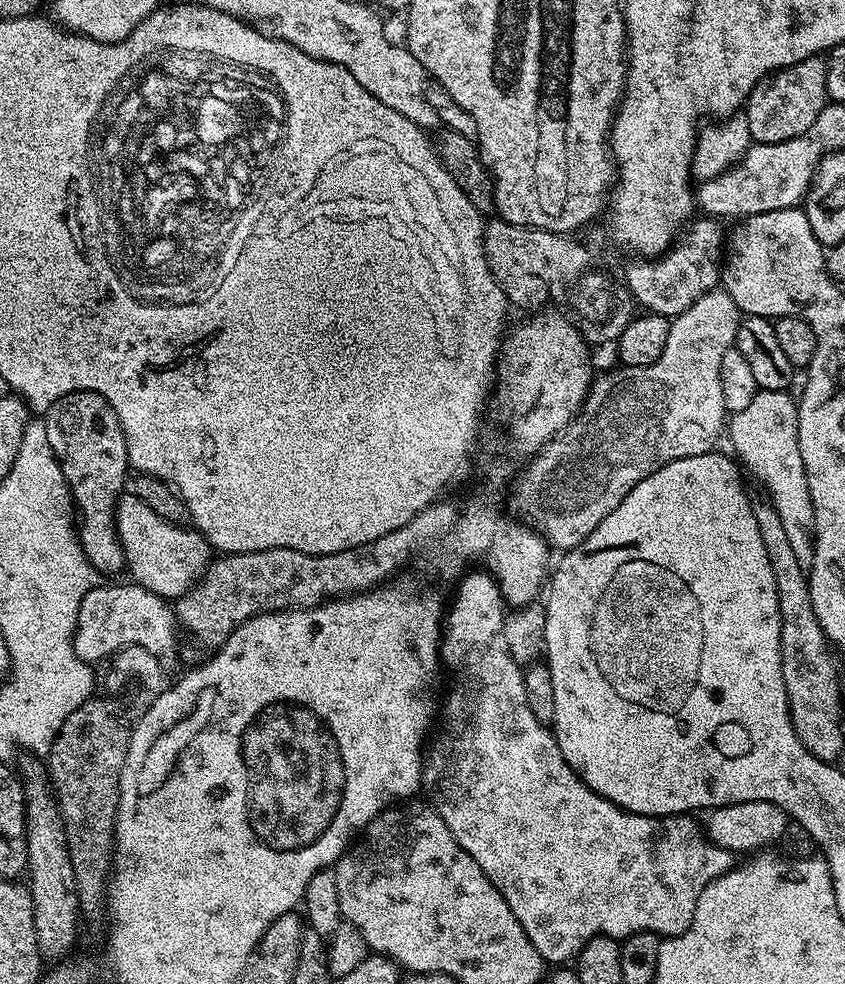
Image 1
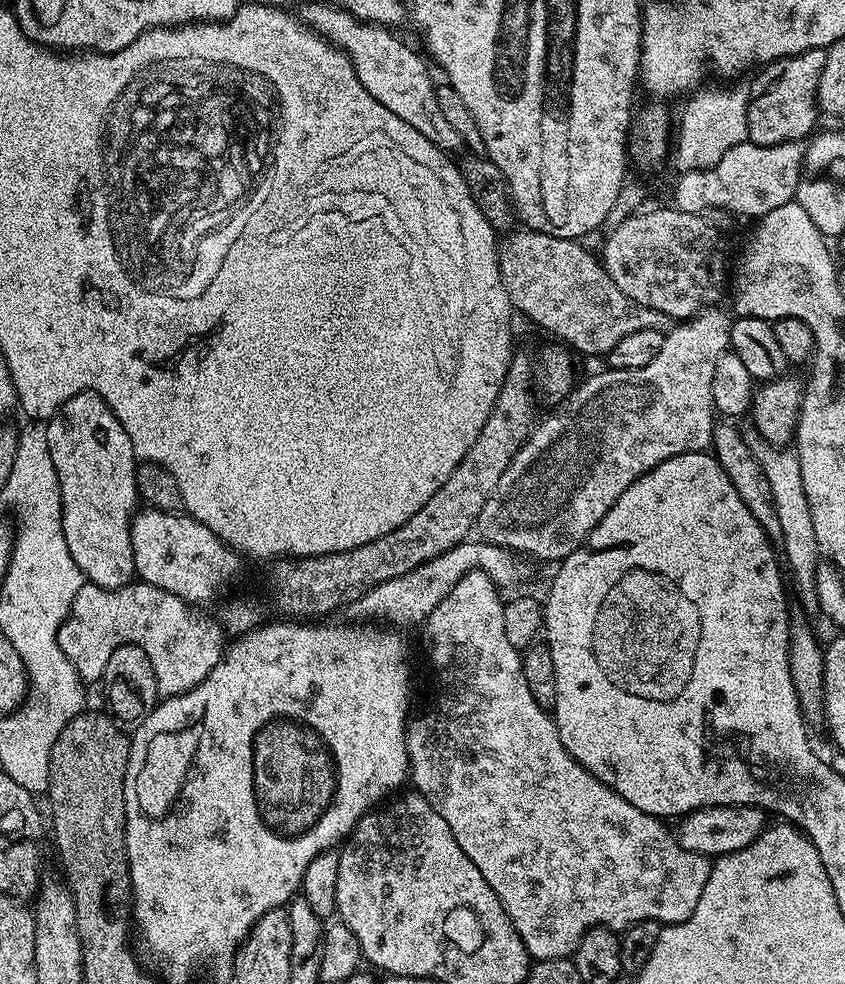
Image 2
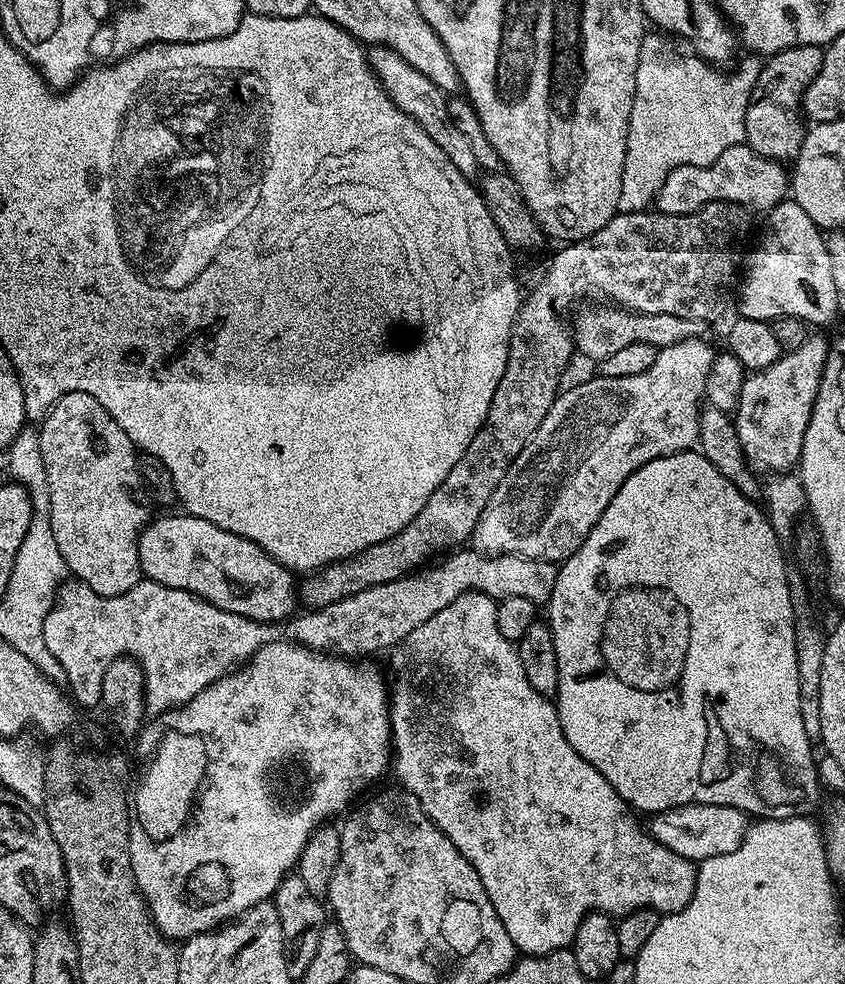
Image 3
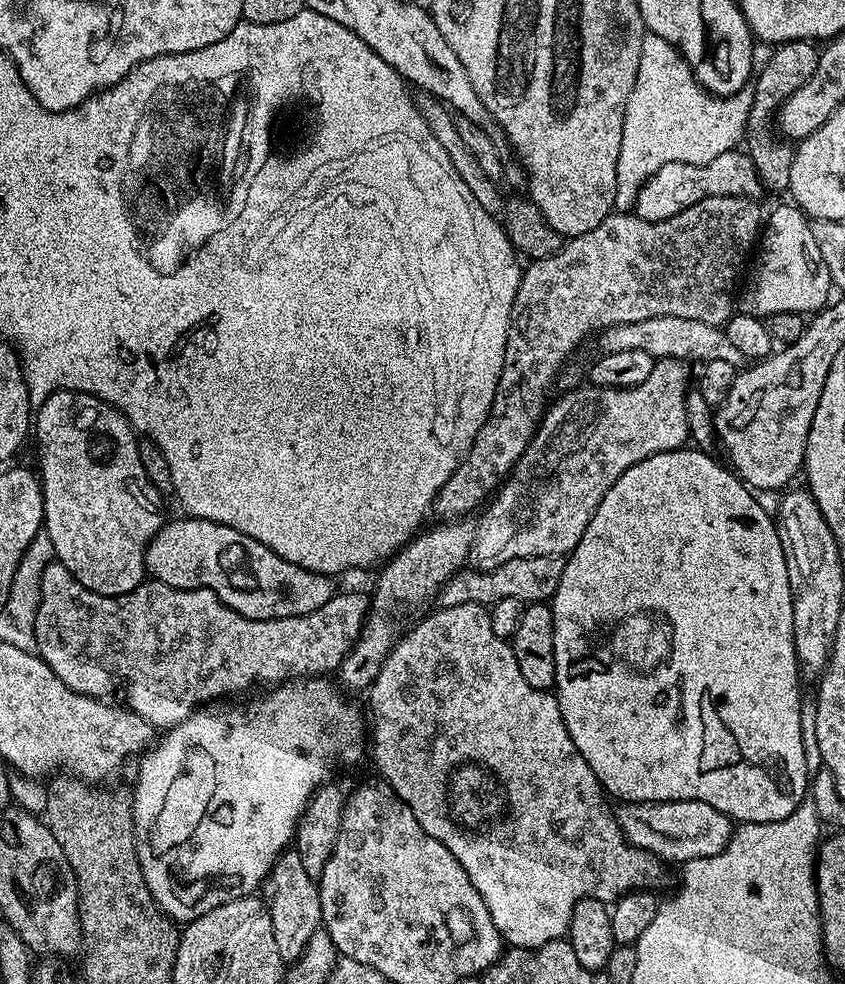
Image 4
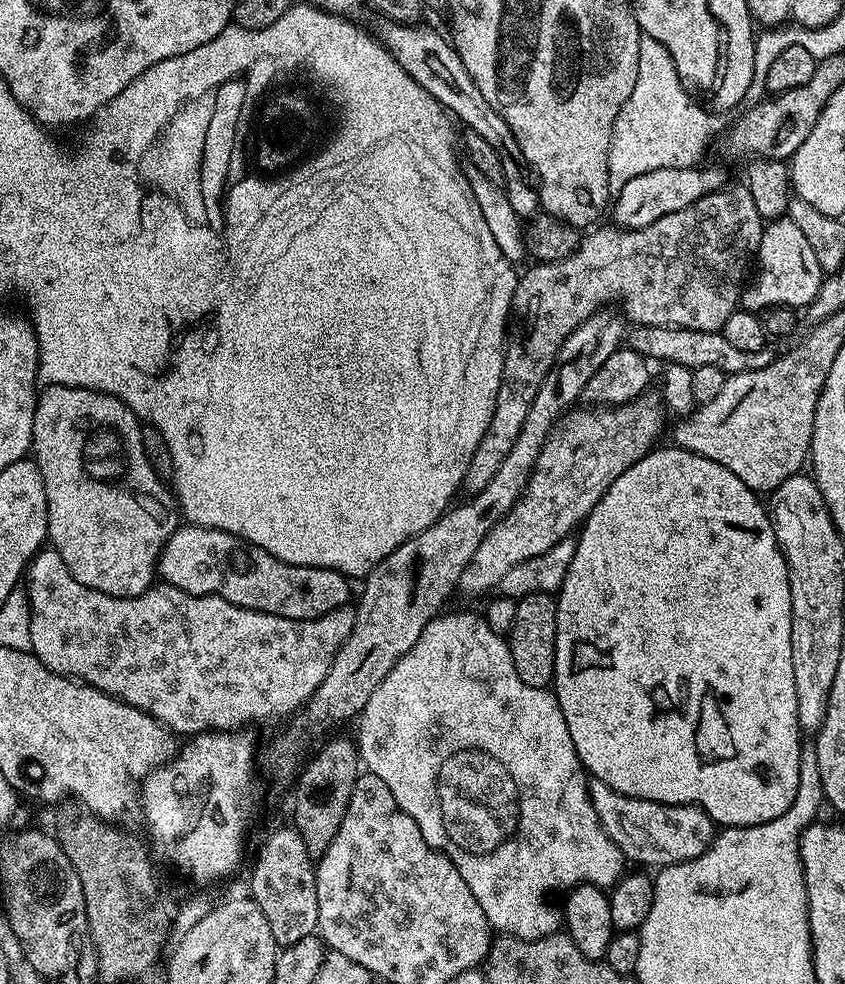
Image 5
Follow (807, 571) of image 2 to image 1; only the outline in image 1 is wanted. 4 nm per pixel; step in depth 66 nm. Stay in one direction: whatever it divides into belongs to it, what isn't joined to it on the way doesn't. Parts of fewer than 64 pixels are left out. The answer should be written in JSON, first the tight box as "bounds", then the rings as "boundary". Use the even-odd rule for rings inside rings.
{"bounds":[726,390,813,568],"boundary":[[[788,390],[757,392],[750,406],[731,413],[726,424],[726,436],[732,439],[731,451],[738,457],[747,475],[752,475],[758,483],[764,484],[767,500],[782,518],[783,529],[786,530],[787,540],[797,555],[798,562],[808,568],[813,560],[813,504],[805,463],[802,462],[798,446],[797,401],[792,400],[792,394]]]}

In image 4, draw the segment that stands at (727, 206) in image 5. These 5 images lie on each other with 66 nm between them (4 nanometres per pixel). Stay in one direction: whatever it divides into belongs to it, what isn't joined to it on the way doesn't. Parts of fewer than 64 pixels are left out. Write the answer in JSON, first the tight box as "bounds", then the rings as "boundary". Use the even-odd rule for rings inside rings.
{"bounds":[435,196,762,521],"boundary":[[[746,196],[702,198],[702,202],[690,206],[690,210],[682,210],[682,214],[674,214],[674,218],[666,218],[662,222],[646,222],[635,214],[620,214],[624,216],[613,214],[606,217],[598,226],[594,226],[594,230],[590,230],[581,236],[571,237],[564,247],[559,248],[550,258],[531,261],[523,269],[520,285],[518,286],[518,294],[514,294],[514,302],[510,310],[510,326],[508,327],[508,337],[506,338],[506,358],[502,366],[502,374],[498,378],[498,390],[494,390],[494,402],[490,406],[490,414],[486,418],[482,430],[478,430],[470,450],[464,455],[464,461],[460,463],[458,470],[454,470],[454,474],[450,474],[450,478],[446,478],[446,486],[442,486],[442,490],[436,495],[435,515],[440,515],[440,518],[445,521],[471,517],[473,515],[471,512],[480,503],[483,505],[497,491],[502,478],[507,477],[508,473],[512,471],[512,467],[519,462],[520,456],[526,450],[526,446],[532,441],[532,436],[535,434],[536,429],[540,427],[540,422],[543,420],[546,411],[546,405],[550,400],[548,391],[553,391],[556,377],[560,375],[561,368],[571,357],[568,355],[579,346],[580,339],[583,336],[590,335],[592,331],[595,333],[605,326],[642,322],[646,318],[662,318],[663,316],[694,318],[698,322],[706,322],[717,326],[727,324],[729,316],[733,315],[734,312],[734,293],[737,291],[738,281],[741,279],[740,267],[743,266],[744,259],[746,259],[746,264],[762,232],[762,215],[760,216],[760,208],[756,203],[755,199]]]}

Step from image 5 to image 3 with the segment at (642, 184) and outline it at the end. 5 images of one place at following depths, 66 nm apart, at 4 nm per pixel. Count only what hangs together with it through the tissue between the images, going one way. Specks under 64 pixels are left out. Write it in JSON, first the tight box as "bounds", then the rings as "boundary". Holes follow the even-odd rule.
{"bounds":[654,143,790,216],"boundary":[[[747,143],[730,146],[710,166],[678,166],[656,191],[654,208],[671,216],[696,212],[712,200],[740,204],[753,213],[766,214],[777,207],[790,192],[790,172],[781,161],[758,155]]]}

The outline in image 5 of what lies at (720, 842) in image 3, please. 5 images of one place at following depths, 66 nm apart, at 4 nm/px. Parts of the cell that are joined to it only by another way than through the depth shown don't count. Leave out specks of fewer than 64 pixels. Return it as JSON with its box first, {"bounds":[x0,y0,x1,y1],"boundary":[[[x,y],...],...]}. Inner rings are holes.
{"bounds":[588,779,718,866],"boundary":[[[594,779],[588,781],[588,793],[602,830],[606,830],[624,857],[629,861],[637,860],[640,866],[681,864],[698,858],[698,854],[712,845],[718,831],[712,819],[694,804],[659,804],[653,800],[630,798]]]}

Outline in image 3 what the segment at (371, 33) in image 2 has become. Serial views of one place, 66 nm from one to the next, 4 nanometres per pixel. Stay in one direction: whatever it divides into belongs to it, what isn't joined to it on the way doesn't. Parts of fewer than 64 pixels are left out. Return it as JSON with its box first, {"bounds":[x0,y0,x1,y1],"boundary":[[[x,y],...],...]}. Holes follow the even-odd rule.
{"bounds":[370,47,482,182],"boundary":[[[373,47],[370,52],[370,63],[372,73],[380,79],[381,86],[394,102],[394,106],[398,106],[402,114],[414,118],[414,122],[418,122],[418,126],[426,130],[427,136],[434,141],[434,146],[438,146],[438,150],[442,150],[442,154],[450,158],[450,162],[454,162],[458,174],[462,174],[470,182],[475,181],[481,175],[482,169],[478,166],[478,158],[474,158],[470,138],[462,134],[462,130],[454,126],[454,118],[450,118],[449,97],[445,92],[434,86],[430,78],[418,74],[414,66],[410,66],[398,53],[389,48]]]}

